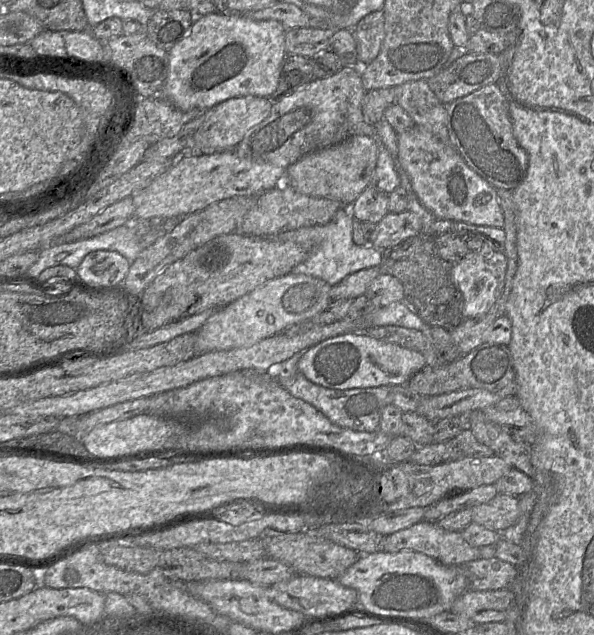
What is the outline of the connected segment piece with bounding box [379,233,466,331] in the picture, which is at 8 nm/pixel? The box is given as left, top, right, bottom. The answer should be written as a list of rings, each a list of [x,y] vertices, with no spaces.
[[[420,233],[383,250],[379,269],[381,273],[390,274],[402,283],[405,302],[427,325],[451,331],[466,319],[463,298],[452,277],[452,266],[452,263],[438,255],[434,237]]]

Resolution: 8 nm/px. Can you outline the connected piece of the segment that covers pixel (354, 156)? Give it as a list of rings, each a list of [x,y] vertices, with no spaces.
[[[354,135],[299,158],[288,166],[286,183],[302,194],[336,200],[342,206],[350,207],[370,185],[377,158],[378,140],[375,137]]]

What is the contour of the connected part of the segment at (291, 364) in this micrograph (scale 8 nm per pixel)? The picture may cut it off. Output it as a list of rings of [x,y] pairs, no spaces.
[[[301,350],[288,360],[269,367],[267,369],[268,375],[292,396],[314,406],[335,425],[365,432],[379,429],[381,411],[385,406],[391,404],[392,386],[338,390],[316,385],[309,381],[298,368],[298,362],[306,351]]]

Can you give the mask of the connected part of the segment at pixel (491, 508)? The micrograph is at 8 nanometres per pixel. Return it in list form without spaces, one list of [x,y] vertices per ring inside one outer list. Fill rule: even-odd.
[[[497,494],[493,499],[472,508],[472,521],[502,533],[520,517],[519,498]]]

